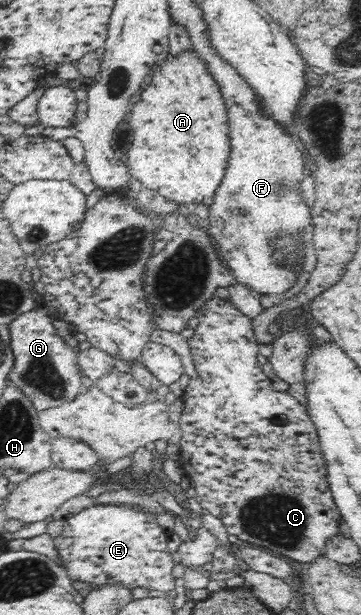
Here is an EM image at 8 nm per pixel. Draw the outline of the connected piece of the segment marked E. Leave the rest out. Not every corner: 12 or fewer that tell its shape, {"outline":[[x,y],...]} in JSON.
{"outline":[[141,504],[65,519],[72,578],[176,590],[168,532]]}

